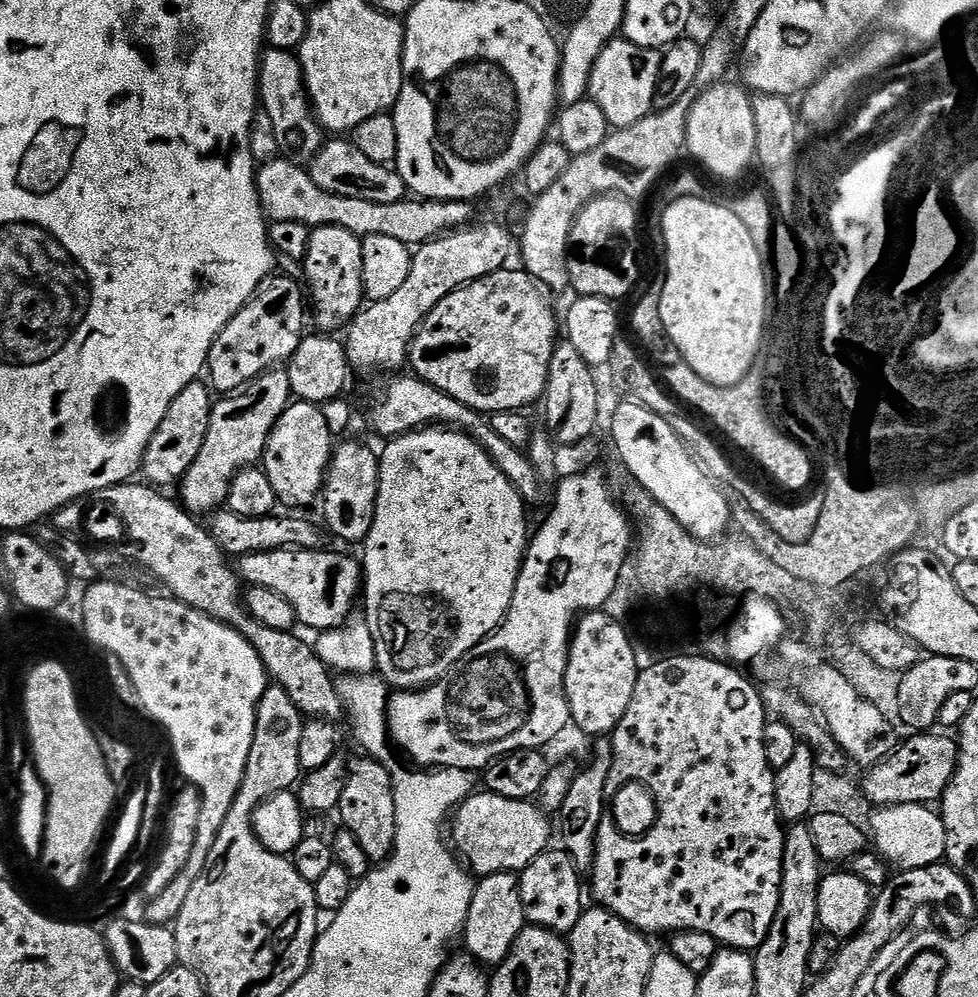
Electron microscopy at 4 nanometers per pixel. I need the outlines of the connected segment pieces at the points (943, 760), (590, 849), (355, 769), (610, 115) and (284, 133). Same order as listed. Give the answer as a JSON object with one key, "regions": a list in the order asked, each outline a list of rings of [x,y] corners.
{"regions":[[[[924,730],[912,734],[908,741],[897,743],[896,748],[878,764],[867,769],[868,777],[862,784],[862,796],[869,805],[916,803],[931,805],[944,795],[946,786],[954,778],[958,762],[959,743],[951,735],[935,736],[935,731]]],[[[608,736],[595,737],[592,748],[592,761],[581,767],[573,780],[573,785],[566,794],[566,802],[562,802],[562,810],[558,814],[560,820],[560,840],[563,851],[568,853],[577,869],[591,869],[592,859],[596,853],[596,835],[598,826],[606,814],[606,797],[609,795],[610,766],[614,762],[614,746]]],[[[353,759],[349,763],[348,781],[342,790],[338,816],[344,819],[343,827],[348,828],[354,838],[358,838],[362,850],[366,850],[366,858],[373,862],[383,862],[392,852],[396,833],[392,772],[384,769],[385,765],[381,761],[363,759]]],[[[617,38],[608,43],[598,62],[594,62],[588,87],[590,99],[602,106],[613,129],[634,126],[634,122],[646,118],[653,111],[661,55],[661,49],[638,46],[629,40]]],[[[271,46],[263,49],[260,58],[258,100],[263,112],[268,114],[273,122],[273,134],[277,138],[279,151],[297,162],[311,162],[325,144],[326,132],[312,110],[312,101],[308,99],[308,91],[304,85],[300,57],[295,51],[287,52]]]]}

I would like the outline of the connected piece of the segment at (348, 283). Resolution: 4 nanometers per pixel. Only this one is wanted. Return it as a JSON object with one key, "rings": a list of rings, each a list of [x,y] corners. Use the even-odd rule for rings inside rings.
{"rings":[[[322,226],[312,228],[308,253],[304,255],[303,279],[310,297],[310,316],[316,319],[321,333],[336,334],[347,329],[352,320],[365,307],[362,286],[362,246],[363,239],[342,226]],[[308,279],[308,284],[307,280]]]}

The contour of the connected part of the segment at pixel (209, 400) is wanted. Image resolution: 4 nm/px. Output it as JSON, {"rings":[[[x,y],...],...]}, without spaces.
{"rings":[[[204,382],[186,386],[186,390],[182,390],[182,394],[174,398],[174,402],[170,402],[170,410],[166,410],[166,418],[162,418],[162,426],[158,426],[154,438],[150,438],[150,446],[144,455],[142,476],[149,485],[175,485],[183,480],[186,470],[194,466],[202,450],[202,442],[206,442],[206,430],[210,426],[213,403],[213,393]]]}

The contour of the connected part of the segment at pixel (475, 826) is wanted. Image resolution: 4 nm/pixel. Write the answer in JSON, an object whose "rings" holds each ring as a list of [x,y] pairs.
{"rings":[[[480,790],[467,796],[451,817],[450,840],[463,863],[477,877],[499,872],[519,874],[549,847],[548,820],[546,813],[532,800],[502,798],[493,792]]]}

